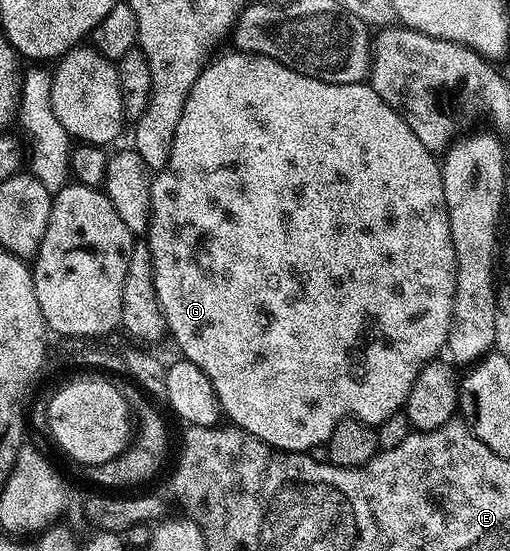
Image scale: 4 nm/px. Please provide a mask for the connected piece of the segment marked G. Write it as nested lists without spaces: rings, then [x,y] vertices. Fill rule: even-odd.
[[[231,53],[232,55],[221,54],[213,58],[204,72],[194,81],[194,89],[190,89],[190,97],[186,97],[186,105],[182,109],[182,117],[178,117],[178,129],[174,129],[174,145],[170,149],[170,161],[160,171],[155,172],[156,179],[151,183],[148,166],[142,161],[142,157],[135,149],[128,151],[112,151],[108,156],[106,165],[106,177],[102,188],[108,196],[110,205],[118,212],[118,217],[122,217],[122,222],[126,224],[126,229],[134,233],[140,233],[148,227],[146,242],[152,257],[152,268],[154,269],[155,291],[158,293],[159,303],[163,307],[164,315],[167,317],[167,325],[171,338],[174,337],[180,352],[179,354],[189,359],[200,369],[212,382],[212,388],[216,390],[216,396],[220,401],[220,408],[226,416],[227,422],[233,427],[240,428],[241,431],[250,433],[262,441],[266,441],[272,447],[277,447],[279,451],[303,451],[313,449],[314,445],[327,443],[330,433],[334,433],[334,425],[338,421],[346,418],[360,419],[369,425],[378,425],[386,421],[394,412],[403,408],[404,402],[408,399],[410,389],[418,377],[418,373],[427,363],[433,362],[437,358],[439,351],[445,350],[448,342],[448,334],[452,328],[452,310],[454,309],[454,297],[456,296],[456,258],[454,257],[454,241],[450,237],[450,217],[446,209],[446,193],[442,189],[444,173],[437,156],[414,137],[414,129],[402,121],[378,93],[367,82],[363,83],[327,83],[314,77],[306,77],[298,73],[294,68],[282,65],[278,61],[268,59],[265,55],[246,55],[243,53]]]

